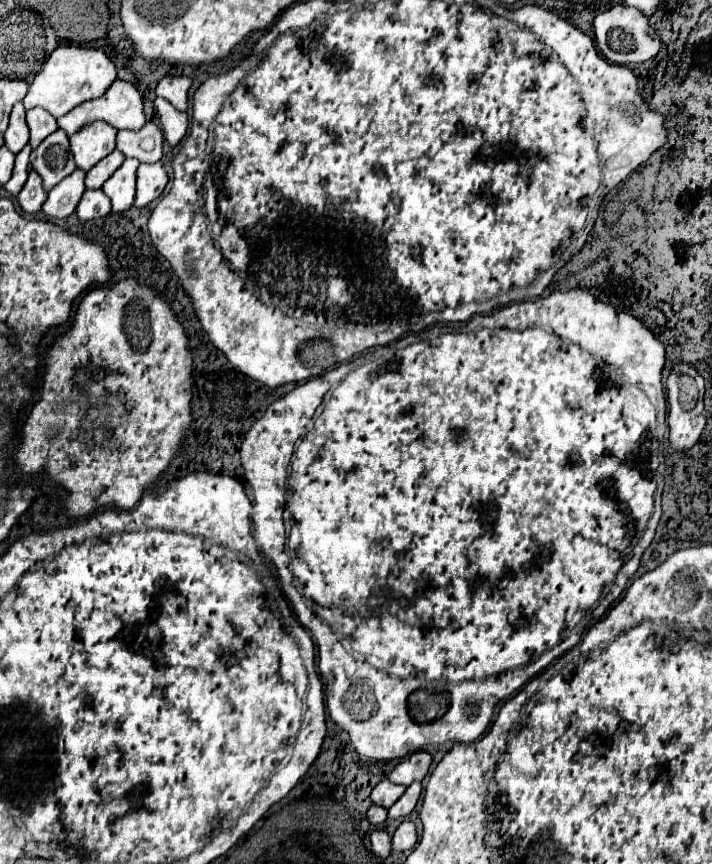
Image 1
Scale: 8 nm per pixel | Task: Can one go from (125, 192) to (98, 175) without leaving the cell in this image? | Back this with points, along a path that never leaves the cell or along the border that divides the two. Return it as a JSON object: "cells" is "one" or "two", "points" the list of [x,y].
{"cells":"two","points":[[101,189],[103,184],[113,176],[126,159]]}

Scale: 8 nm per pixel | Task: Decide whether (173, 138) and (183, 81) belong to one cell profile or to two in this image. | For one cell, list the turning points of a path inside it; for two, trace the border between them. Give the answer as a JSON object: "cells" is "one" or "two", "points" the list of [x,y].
{"cells":"two","points":[[156,97],[165,98],[165,100],[168,100],[171,104],[173,104],[173,106],[175,106],[177,110],[185,111]]}

